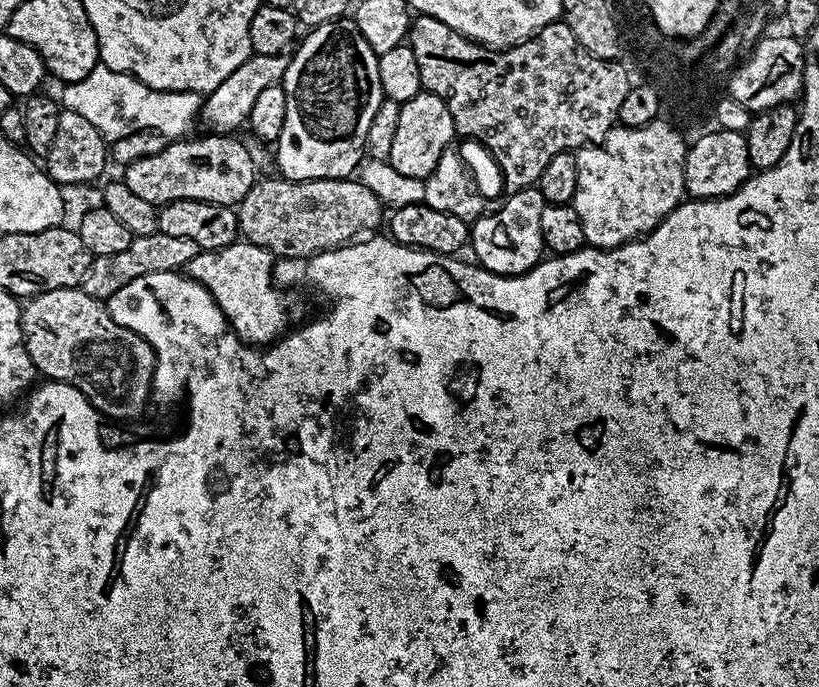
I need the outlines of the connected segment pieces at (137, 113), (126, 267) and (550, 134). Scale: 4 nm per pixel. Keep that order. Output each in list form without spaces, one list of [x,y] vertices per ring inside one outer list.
[[[97,66],[86,74],[86,78],[73,80],[63,85],[64,93],[58,96],[59,103],[67,111],[74,114],[82,114],[82,118],[90,121],[90,126],[102,134],[102,138],[109,142],[124,140],[135,132],[161,132],[164,138],[185,137],[192,123],[197,123],[202,107],[202,96],[198,92],[163,92],[146,86],[138,78],[134,78],[125,72],[115,72],[103,66]]]
[[[160,231],[145,236],[134,236],[130,246],[118,254],[102,254],[92,257],[90,270],[86,270],[86,278],[83,282],[83,290],[90,294],[90,298],[107,302],[122,286],[130,286],[134,278],[142,278],[142,274],[158,274],[159,272],[180,272],[187,269],[190,258],[198,254],[200,247],[198,242],[191,238],[174,238],[170,234],[162,234]]]
[[[417,15],[411,21],[406,43],[414,50],[414,58],[418,58],[421,89],[446,102],[446,110],[450,110],[450,118],[454,118],[461,137],[481,140],[492,151],[497,166],[504,171],[504,184],[509,193],[533,187],[554,154],[600,143],[617,123],[619,106],[630,87],[623,63],[601,60],[587,47],[584,49],[580,45],[583,44],[581,37],[572,33],[567,22],[547,24],[513,48],[497,50],[458,34],[458,30],[446,26],[446,22],[438,22],[438,18]]]

